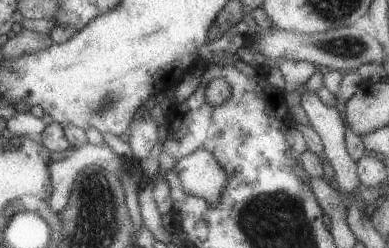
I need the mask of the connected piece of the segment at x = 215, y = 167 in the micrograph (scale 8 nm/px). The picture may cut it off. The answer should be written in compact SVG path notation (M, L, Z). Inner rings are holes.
M198 149L189 156L181 156L172 170L160 171L159 178L178 181L186 194L207 199L212 206L222 200L228 184L228 174L211 152Z

